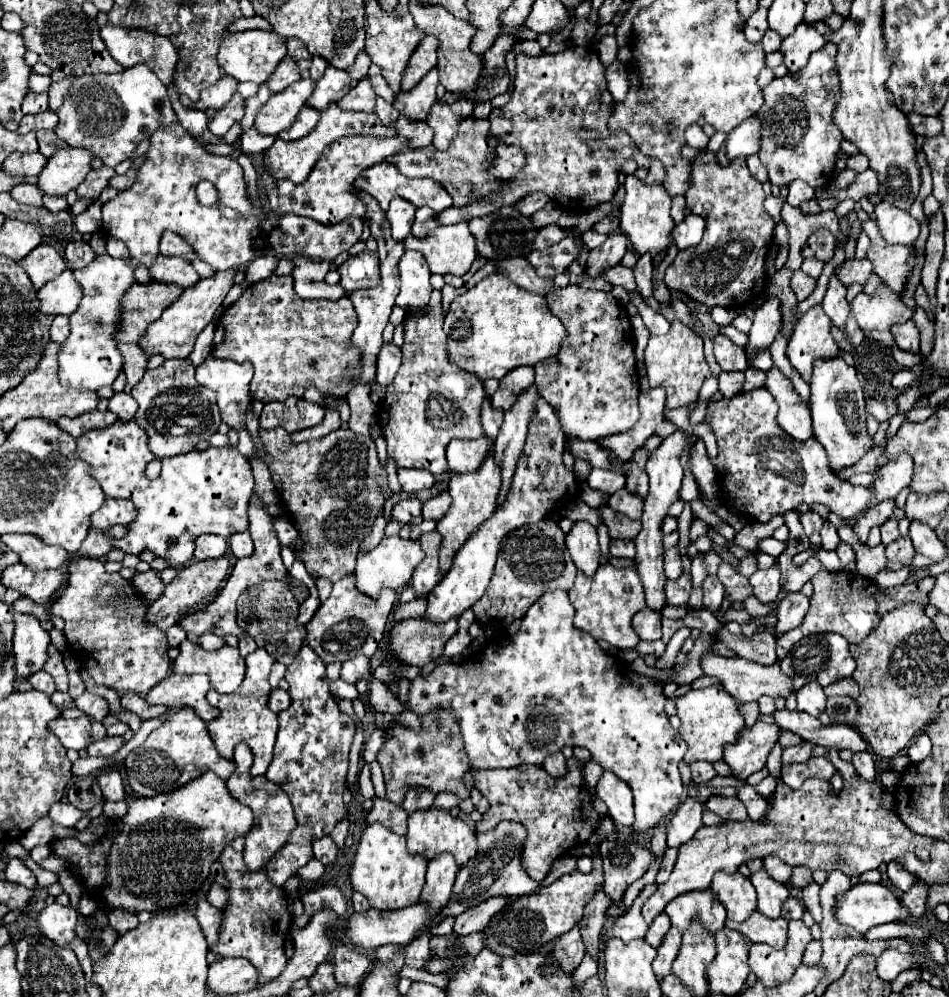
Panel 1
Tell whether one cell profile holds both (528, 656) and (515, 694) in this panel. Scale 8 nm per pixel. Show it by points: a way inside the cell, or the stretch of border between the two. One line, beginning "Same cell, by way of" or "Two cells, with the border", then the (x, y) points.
Same cell, by way of (520, 674)

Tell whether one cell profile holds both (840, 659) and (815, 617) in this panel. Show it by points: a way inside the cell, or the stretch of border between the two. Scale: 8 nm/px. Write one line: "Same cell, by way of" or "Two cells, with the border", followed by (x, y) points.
Two cells, with the border (780, 661), (788, 655), (788, 652), (792, 649), (792, 646), (796, 645), (796, 642), (812, 634), (835, 632), (844, 636), (849, 645)

